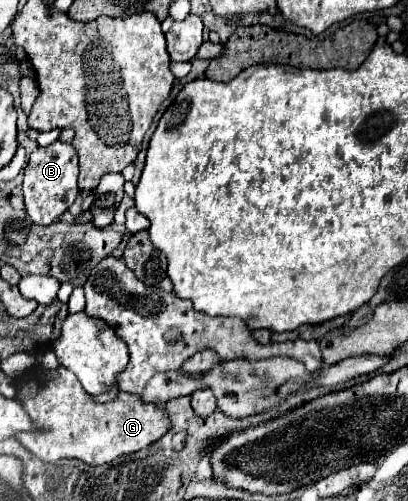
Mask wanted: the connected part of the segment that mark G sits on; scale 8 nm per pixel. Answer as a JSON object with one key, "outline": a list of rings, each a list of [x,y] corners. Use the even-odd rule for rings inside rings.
{"outline":[[[65,367],[29,375],[17,385],[17,389],[17,401],[29,411],[29,415],[33,415],[33,419],[37,419],[37,423],[43,425],[43,431],[37,435],[21,435],[19,441],[43,461],[73,457],[89,465],[111,463],[121,455],[129,455],[151,445],[171,427],[163,409],[157,409],[155,403],[137,399],[137,395],[119,393],[119,397],[111,403],[95,403],[91,395],[81,391],[77,377]]]}

